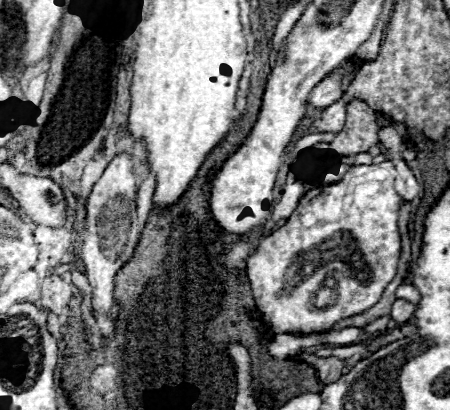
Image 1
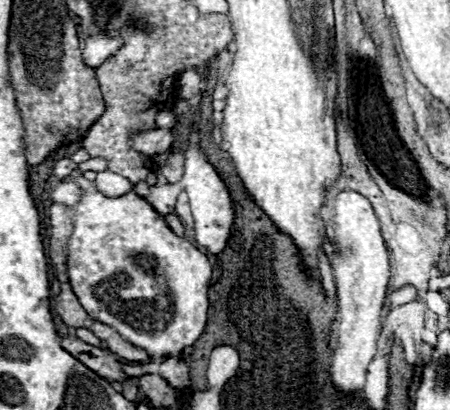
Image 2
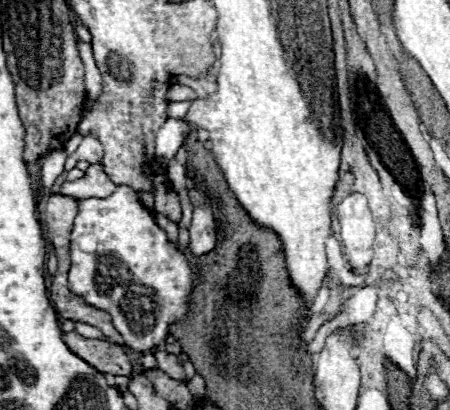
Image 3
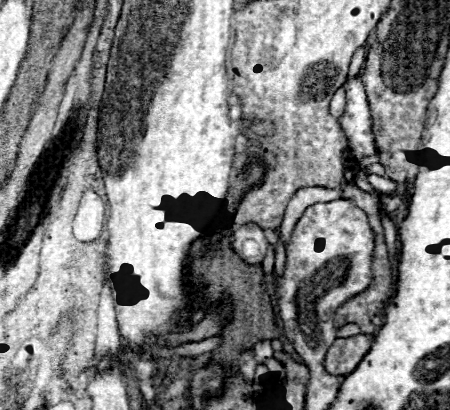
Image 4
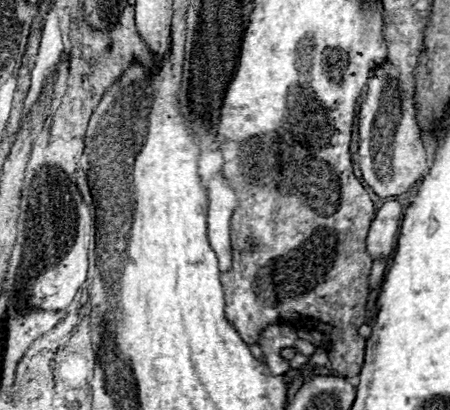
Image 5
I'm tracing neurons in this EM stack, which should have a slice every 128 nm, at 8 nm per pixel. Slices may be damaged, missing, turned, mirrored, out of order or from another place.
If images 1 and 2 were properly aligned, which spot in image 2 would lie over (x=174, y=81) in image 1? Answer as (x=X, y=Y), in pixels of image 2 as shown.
(x=287, y=101)

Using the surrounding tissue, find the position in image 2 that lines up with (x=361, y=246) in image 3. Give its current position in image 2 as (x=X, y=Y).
(x=375, y=260)

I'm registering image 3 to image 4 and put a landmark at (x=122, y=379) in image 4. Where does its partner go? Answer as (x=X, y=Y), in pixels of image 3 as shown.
(x=327, y=379)

